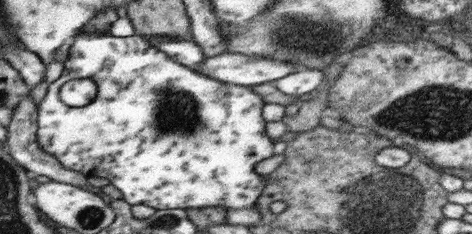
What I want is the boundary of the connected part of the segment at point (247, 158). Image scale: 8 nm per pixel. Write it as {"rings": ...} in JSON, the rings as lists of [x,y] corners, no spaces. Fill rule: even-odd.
{"rings":[[[78,34],[76,40],[71,40],[68,46],[70,46],[69,57],[64,62],[64,69],[60,77],[49,84],[46,95],[38,105],[37,141],[44,152],[54,156],[64,168],[83,173],[86,177],[100,173],[96,170],[112,170],[112,174],[106,174],[106,178],[112,182],[120,178],[120,186],[116,188],[122,192],[123,199],[129,205],[144,204],[164,210],[164,208],[204,208],[204,206],[216,206],[216,204],[226,206],[226,208],[241,209],[256,204],[266,186],[267,176],[258,175],[254,168],[258,162],[274,156],[274,140],[267,135],[267,120],[264,120],[262,115],[265,102],[259,94],[252,92],[250,87],[226,84],[208,78],[193,68],[178,64],[178,61],[172,60],[165,52],[154,48],[142,35],[134,34],[128,38],[116,38],[116,36],[106,36],[106,34]],[[75,78],[88,78],[96,83],[97,93],[93,98],[94,102],[77,108],[66,106],[61,101],[59,95],[61,86]]]}

